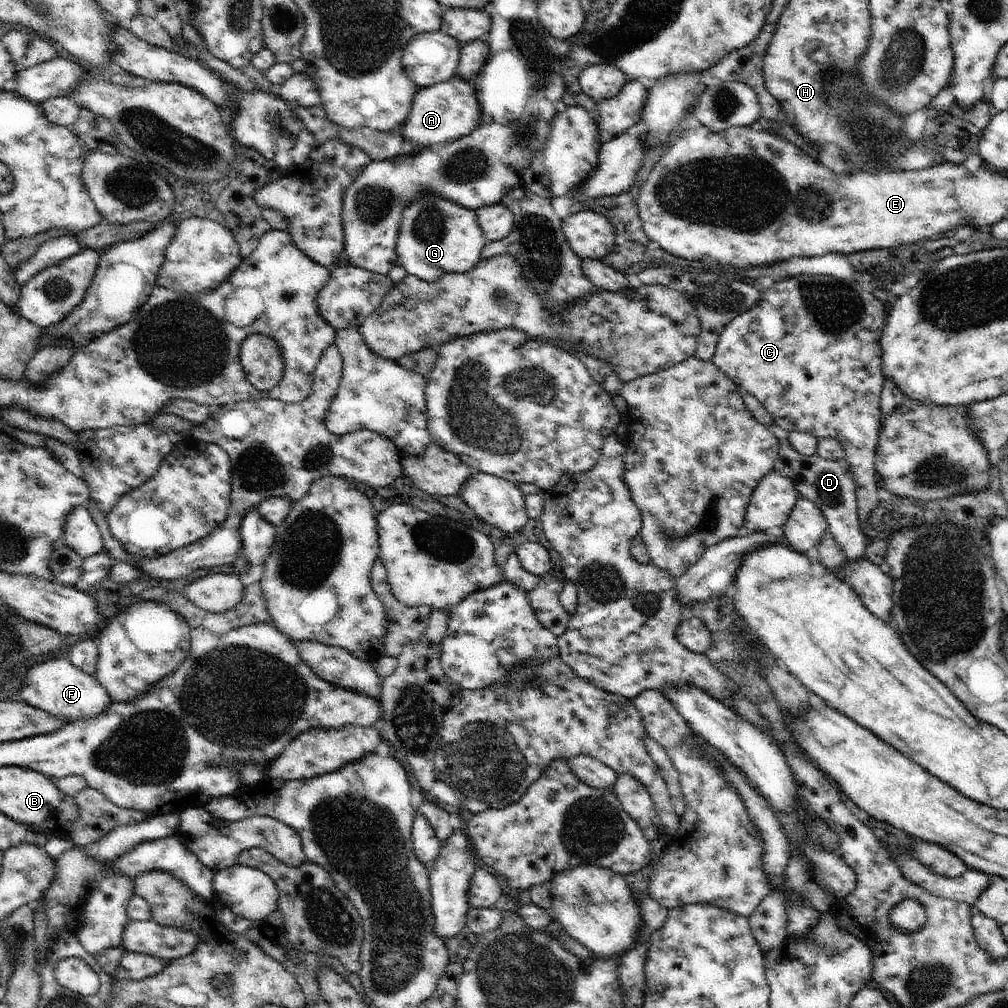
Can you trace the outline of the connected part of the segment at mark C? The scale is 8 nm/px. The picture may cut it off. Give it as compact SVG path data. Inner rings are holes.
M798 275L792 278L776 282L762 293L762 298L758 300L750 310L739 314L731 320L720 335L716 352L712 362L736 383L738 389L742 393L751 394L758 402L766 408L768 414L772 416L774 422L787 430L788 432L807 432L816 438L832 437L838 439L842 443L845 459L850 464L849 469L854 476L856 482L858 497L857 515L859 520L866 520L868 514L872 514L872 510L880 504L880 498L883 496L877 485L876 471L874 470L874 456L876 456L876 444L879 440L879 432L881 428L881 412L880 399L881 390L885 382L884 372L882 372L882 346L880 346L880 338L886 326L886 318L888 318L888 307L878 300L872 292L865 290L859 281L842 280L832 275Z

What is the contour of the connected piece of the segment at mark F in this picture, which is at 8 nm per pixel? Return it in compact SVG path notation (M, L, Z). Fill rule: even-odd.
M54 658L42 664L34 664L34 668L28 668L26 678L22 680L20 686L22 688L17 688L17 692L23 702L34 708L40 708L52 716L68 720L68 723L96 718L102 712L106 712L106 708L112 703L110 695L94 676L64 658Z

